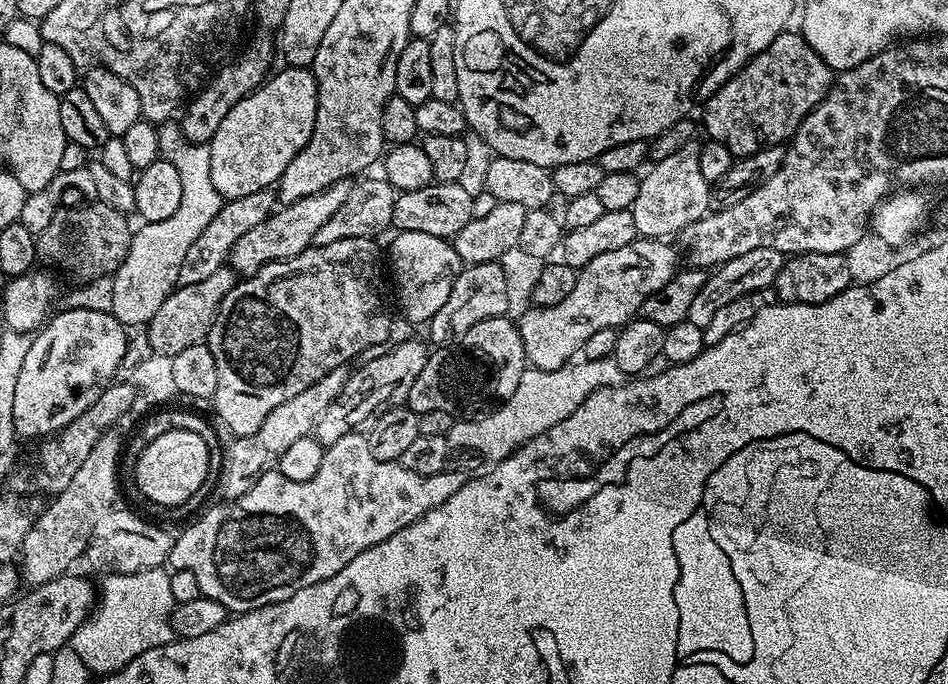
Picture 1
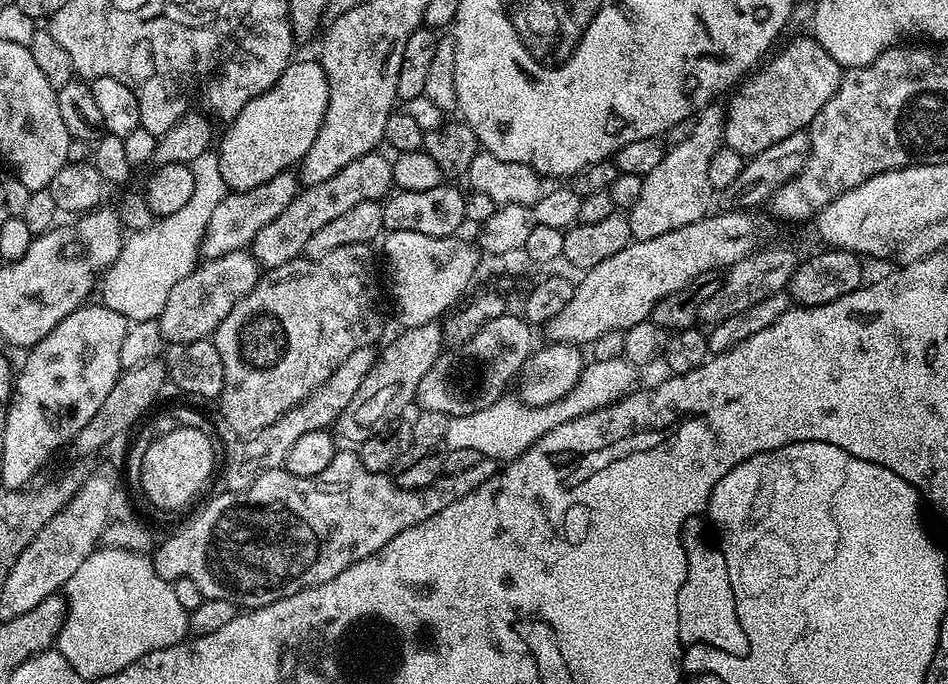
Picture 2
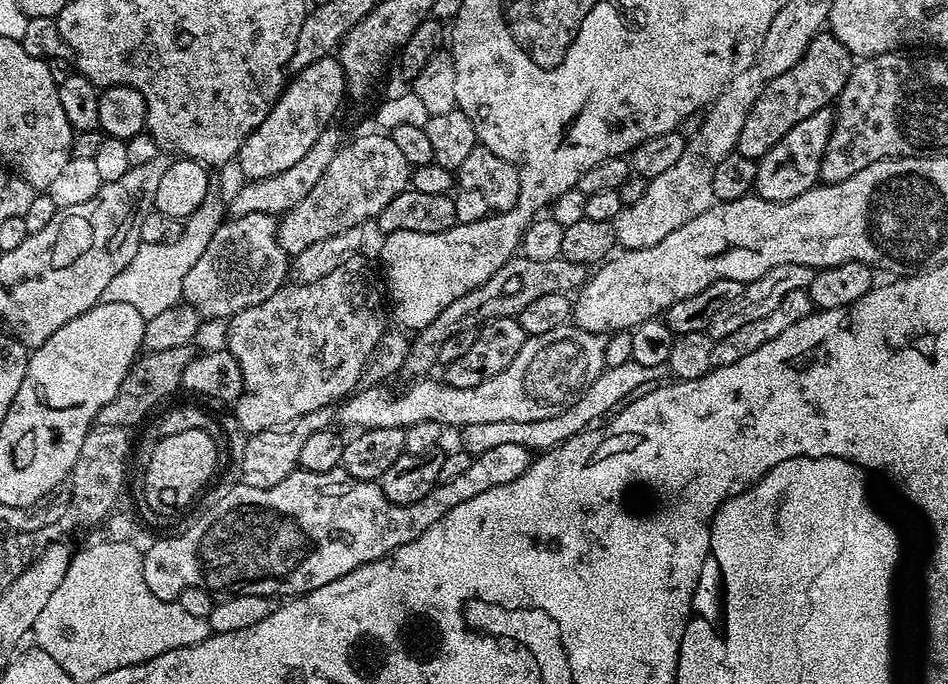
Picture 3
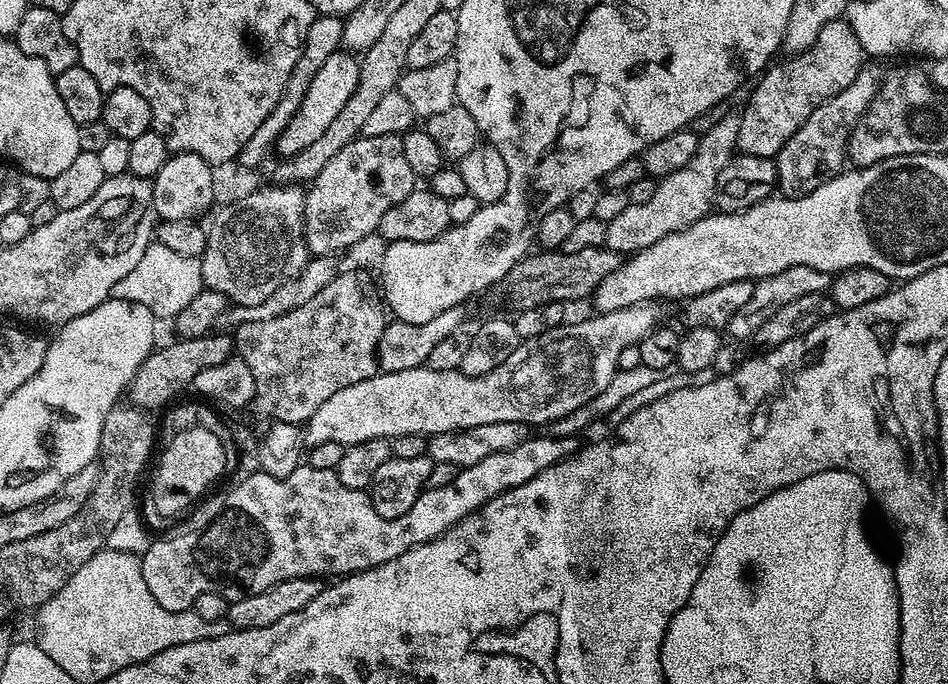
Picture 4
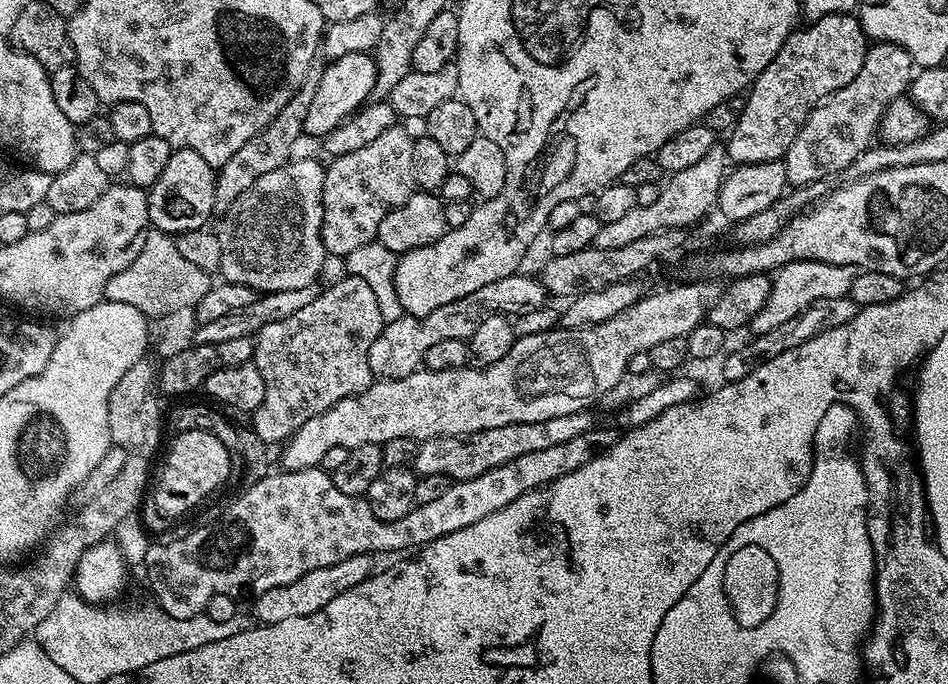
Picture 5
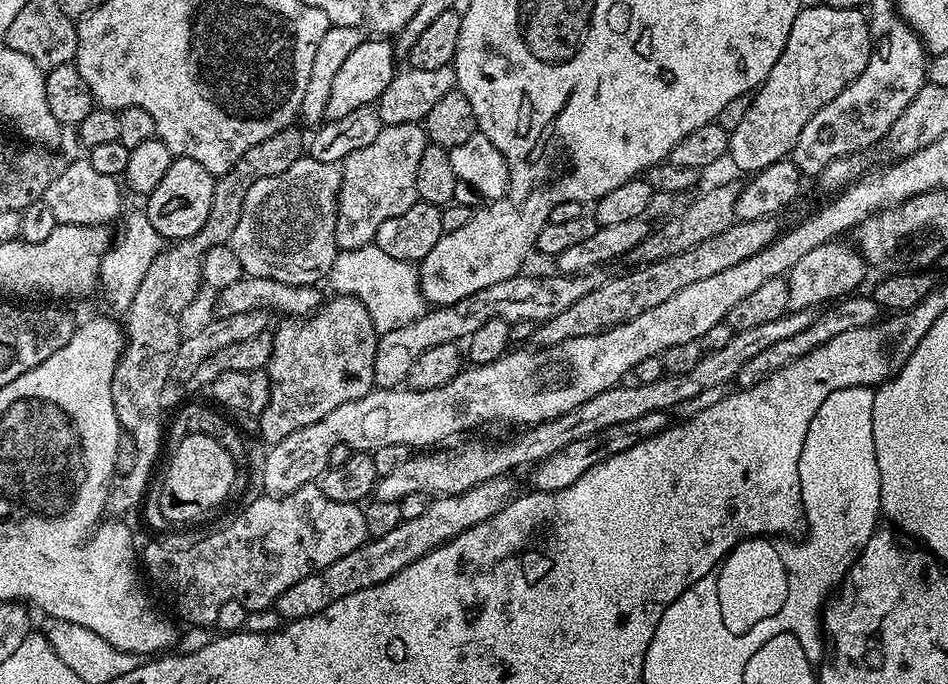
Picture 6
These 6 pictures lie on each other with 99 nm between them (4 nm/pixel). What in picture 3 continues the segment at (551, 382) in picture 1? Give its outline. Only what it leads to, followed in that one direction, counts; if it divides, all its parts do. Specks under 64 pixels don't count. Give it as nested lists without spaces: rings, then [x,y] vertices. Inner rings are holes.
[[[624,358],[621,364],[616,364],[613,368],[612,365],[605,367],[604,373],[598,378],[594,378],[592,385],[585,388],[569,408],[550,418],[542,418],[538,422],[510,422],[507,420],[506,422],[463,425],[464,448],[466,451],[472,452],[471,454],[479,454],[490,450],[493,446],[503,445],[526,446],[534,454],[547,452],[549,448],[566,442],[574,434],[593,427],[609,414],[615,413],[629,397],[639,393],[645,386],[651,385],[653,383],[652,376],[654,376],[653,369],[639,365],[631,358]]]

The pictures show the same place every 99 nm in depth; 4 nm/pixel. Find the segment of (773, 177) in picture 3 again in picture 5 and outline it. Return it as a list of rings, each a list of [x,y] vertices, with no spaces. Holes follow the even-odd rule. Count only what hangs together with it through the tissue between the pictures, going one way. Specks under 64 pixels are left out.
[[[873,43],[862,62],[862,70],[854,74],[854,82],[842,86],[834,95],[826,97],[806,118],[806,122],[798,130],[794,142],[790,142],[790,150],[786,150],[783,161],[786,166],[786,178],[793,189],[806,187],[810,183],[827,181],[828,176],[847,173],[848,167],[858,158],[860,152],[866,151],[874,140],[874,133],[884,115],[886,106],[892,100],[903,97],[909,91],[914,75],[912,55],[897,44]]]

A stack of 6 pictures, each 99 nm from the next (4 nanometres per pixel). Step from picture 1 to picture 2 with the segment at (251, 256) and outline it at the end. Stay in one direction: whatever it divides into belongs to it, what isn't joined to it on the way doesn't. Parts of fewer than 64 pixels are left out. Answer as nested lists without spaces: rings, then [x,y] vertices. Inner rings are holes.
[[[377,150],[350,162],[346,170],[338,170],[334,178],[301,187],[294,202],[274,218],[267,226],[262,226],[258,234],[250,241],[252,257],[260,264],[261,269],[277,268],[286,262],[297,259],[303,253],[306,242],[322,226],[329,225],[334,218],[339,218],[351,207],[367,200],[383,201],[389,195],[392,183],[392,160]]]

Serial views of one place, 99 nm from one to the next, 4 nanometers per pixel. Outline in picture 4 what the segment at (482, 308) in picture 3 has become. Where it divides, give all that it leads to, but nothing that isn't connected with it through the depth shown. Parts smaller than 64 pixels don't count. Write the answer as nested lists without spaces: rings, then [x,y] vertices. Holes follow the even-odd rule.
[[[606,247],[574,250],[574,254],[566,254],[559,250],[540,250],[537,256],[525,255],[500,281],[499,291],[504,291],[504,300],[512,310],[533,308],[550,302],[564,304],[568,300],[584,300],[593,295],[596,287],[622,263],[621,253]]]

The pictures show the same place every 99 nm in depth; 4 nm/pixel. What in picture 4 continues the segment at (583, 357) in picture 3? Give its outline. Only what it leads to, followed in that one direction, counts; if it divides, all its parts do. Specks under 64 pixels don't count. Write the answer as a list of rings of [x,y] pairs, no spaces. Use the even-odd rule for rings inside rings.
[[[655,303],[635,304],[619,308],[613,312],[592,314],[589,320],[580,320],[577,324],[565,322],[554,330],[546,330],[546,334],[538,334],[538,338],[521,340],[516,348],[490,374],[485,376],[468,376],[459,370],[447,372],[421,366],[414,370],[401,372],[380,372],[366,378],[362,382],[354,382],[354,386],[346,386],[346,390],[338,390],[303,425],[305,445],[313,446],[324,442],[340,442],[345,446],[366,442],[368,439],[380,437],[393,438],[410,434],[433,434],[437,432],[455,432],[457,429],[482,426],[483,423],[518,422],[535,426],[547,425],[562,418],[585,400],[592,400],[606,386],[610,386],[610,378],[618,371],[621,363],[620,355],[648,335],[661,323],[660,312]]]

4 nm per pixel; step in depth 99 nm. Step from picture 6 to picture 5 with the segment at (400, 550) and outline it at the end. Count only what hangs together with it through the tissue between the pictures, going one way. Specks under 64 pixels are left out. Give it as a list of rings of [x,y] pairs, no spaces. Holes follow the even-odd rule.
[[[354,554],[346,558],[346,562],[338,562],[334,566],[322,566],[318,570],[310,570],[302,574],[302,578],[294,578],[294,582],[286,582],[286,586],[274,586],[274,590],[266,590],[266,594],[255,597],[251,601],[251,615],[257,625],[287,622],[290,618],[306,618],[326,606],[333,598],[338,598],[348,588],[353,588],[371,576],[374,571],[373,557],[369,554]]]

